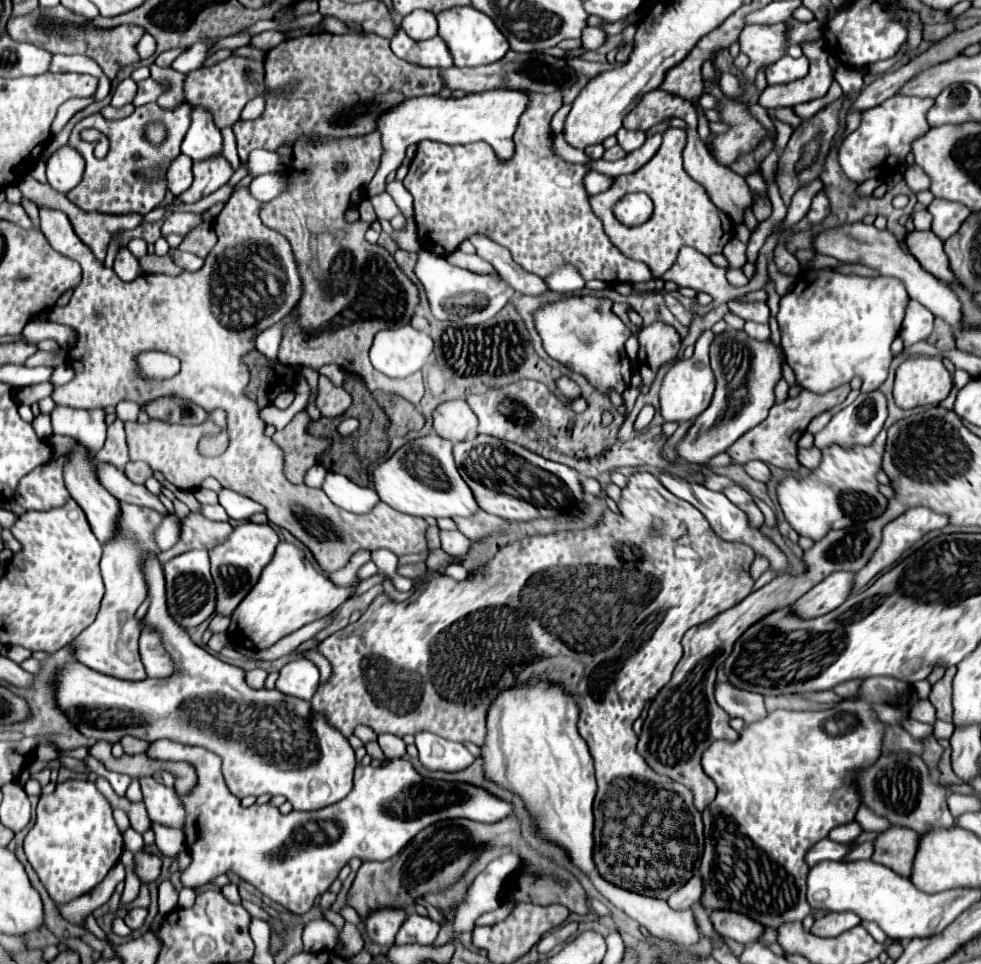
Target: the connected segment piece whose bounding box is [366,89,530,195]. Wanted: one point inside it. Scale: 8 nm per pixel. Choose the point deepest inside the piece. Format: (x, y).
(492, 116)

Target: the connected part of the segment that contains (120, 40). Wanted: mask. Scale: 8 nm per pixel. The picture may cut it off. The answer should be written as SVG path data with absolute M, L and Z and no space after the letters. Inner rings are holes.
M38 9L36 13L30 13L26 17L12 19L8 23L8 35L14 37L14 41L26 41L26 43L38 45L52 55L56 55L56 53L86 55L100 65L100 69L104 71L104 75L108 79L114 79L116 73L124 65L140 61L140 57L136 53L136 43L144 35L144 29L136 27L136 25L120 25L116 29L98 31L98 29L92 29L92 25L86 19L82 19L74 13L46 13L46 11Z

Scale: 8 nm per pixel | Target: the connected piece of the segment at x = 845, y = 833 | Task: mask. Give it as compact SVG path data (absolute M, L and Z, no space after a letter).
M852 821L852 823L846 823L842 827L834 827L828 833L828 837L834 841L840 841L840 843L848 843L848 841L854 841L860 833L862 833L862 827L856 821Z

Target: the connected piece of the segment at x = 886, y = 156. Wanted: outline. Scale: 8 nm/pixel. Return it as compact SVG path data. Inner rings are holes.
M894 95L886 99L882 105L872 107L862 113L860 127L848 135L838 151L838 163L844 175L854 181L862 183L870 177L886 177L892 175L904 157L910 151L910 141L922 137L930 125L926 121L926 111L932 107L932 99L918 99L918 97L900 97Z

